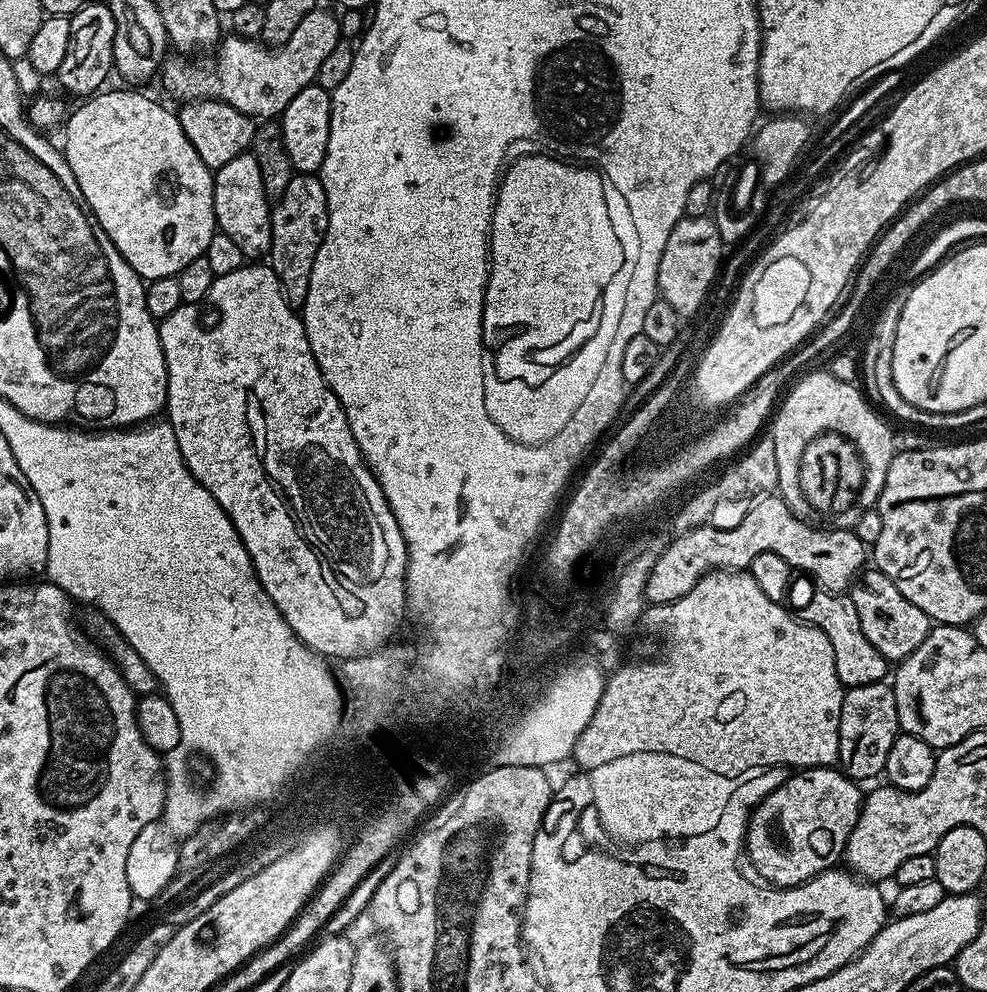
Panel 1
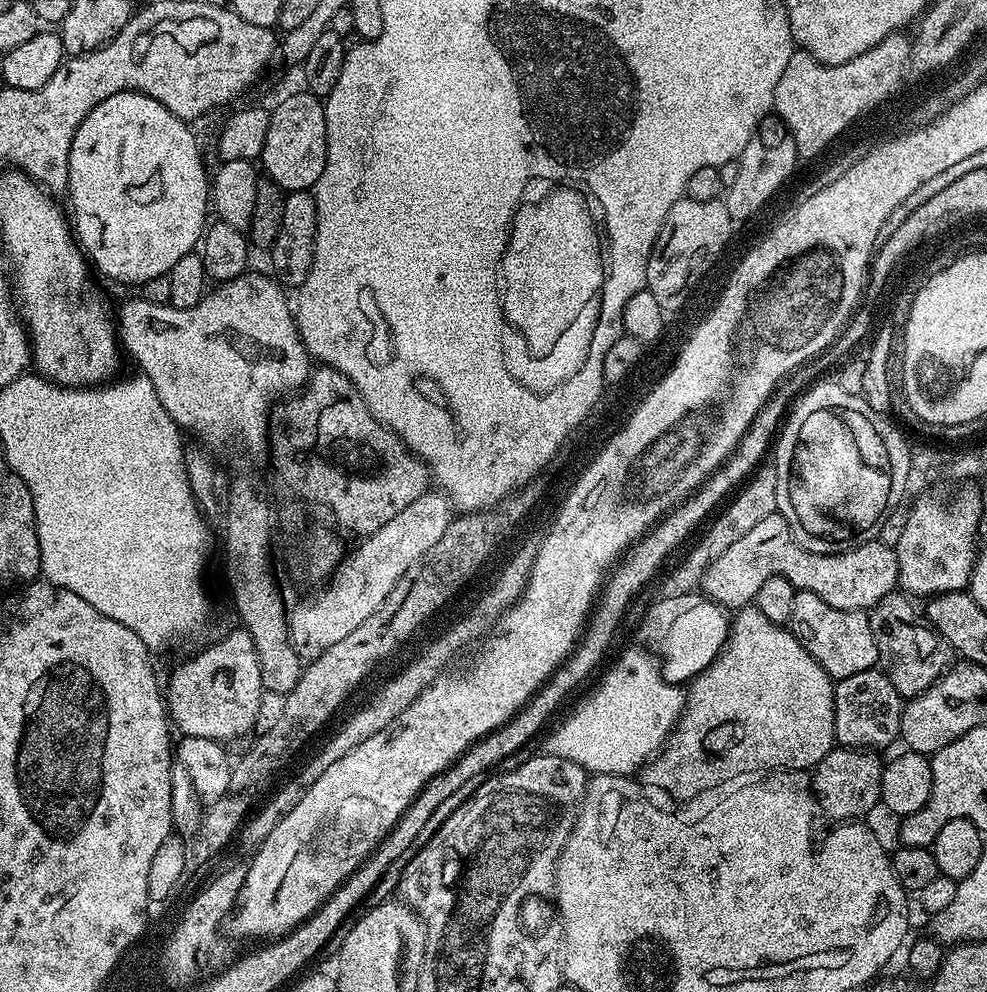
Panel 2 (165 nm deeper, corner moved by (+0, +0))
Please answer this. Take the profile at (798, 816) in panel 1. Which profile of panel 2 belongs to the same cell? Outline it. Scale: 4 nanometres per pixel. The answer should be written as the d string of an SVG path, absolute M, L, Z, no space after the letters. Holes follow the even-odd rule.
M843 746L833 747L831 752L818 762L811 773L812 790L821 813L824 812L832 819L832 822L852 822L857 818L864 818L864 815L880 804L880 779L884 773L882 760L879 760L877 753L872 750L861 750L859 748L846 748Z

